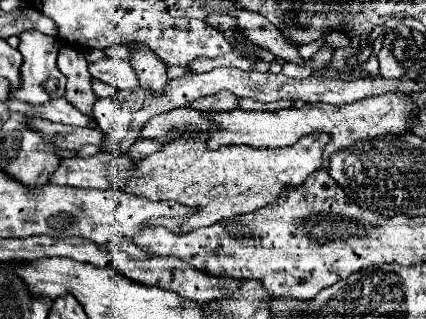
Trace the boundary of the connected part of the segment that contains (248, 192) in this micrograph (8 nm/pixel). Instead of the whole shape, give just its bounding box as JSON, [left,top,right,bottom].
[112,134,328,232]

